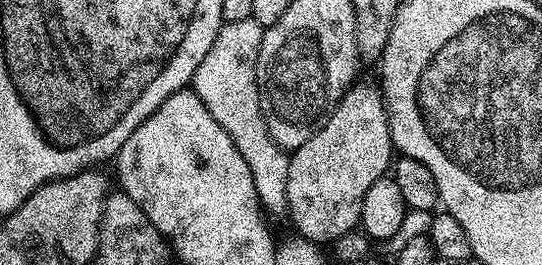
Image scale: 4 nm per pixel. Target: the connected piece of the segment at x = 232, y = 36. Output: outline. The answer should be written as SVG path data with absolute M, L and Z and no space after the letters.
M254 18L225 22L208 50L200 67L196 68L192 88L204 101L213 119L237 146L252 172L257 194L267 211L282 212L286 205L289 155L279 148L268 134L260 105L256 82L257 56L262 43L263 27Z

